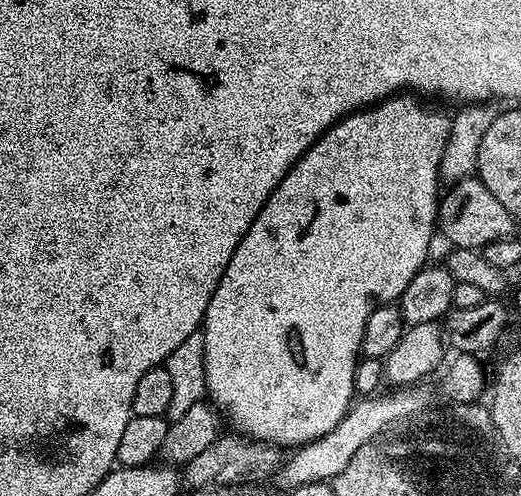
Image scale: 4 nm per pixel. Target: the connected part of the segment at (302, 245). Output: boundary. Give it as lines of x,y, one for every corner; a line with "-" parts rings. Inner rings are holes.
396,94
370,108
351,112
332,128
328,128
287,171
285,178
281,178
277,190
273,190
261,214
257,214
245,238
241,238
237,250
233,250
233,258
229,258
229,266
225,266
225,274
221,274
217,290
213,290
213,298
209,298
201,333
204,340
206,395
210,403
225,417
226,423
235,427
232,429
239,436
278,446
302,446
329,434
356,399
355,368
361,359
365,322
369,322
369,314
373,314
373,310
394,305
398,301
405,286
409,286
409,282
413,282
415,275
428,263
427,251
431,248
431,239
437,236
441,199
439,167
451,134
451,116
438,112
435,108
426,108
422,102
424,103
415,94

